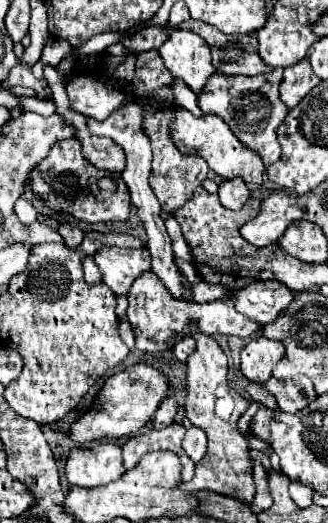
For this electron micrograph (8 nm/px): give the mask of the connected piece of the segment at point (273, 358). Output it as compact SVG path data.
M264 336L252 338L244 348L242 348L242 360L240 360L240 370L242 374L256 384L264 384L270 378L272 366L280 362L284 356L284 346L282 342L268 340Z

